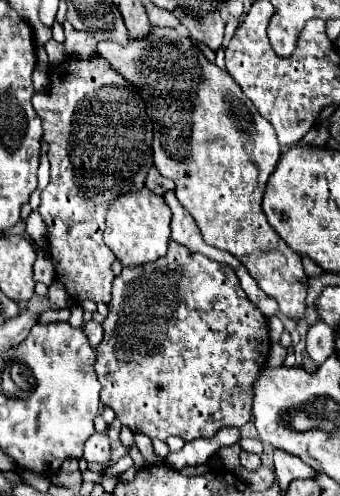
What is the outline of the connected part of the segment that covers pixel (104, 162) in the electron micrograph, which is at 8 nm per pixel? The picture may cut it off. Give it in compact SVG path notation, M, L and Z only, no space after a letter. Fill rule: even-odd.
M69 56L67 62L51 68L47 90L33 94L33 108L43 120L43 140L49 144L47 156L51 162L51 180L41 192L37 212L47 224L47 250L53 260L57 280L65 286L73 302L93 300L107 304L111 300L111 282L115 278L111 270L115 254L103 242L105 212L117 196L143 188L145 176L153 166L153 126L145 112L145 102L137 88L131 86L105 58Z

